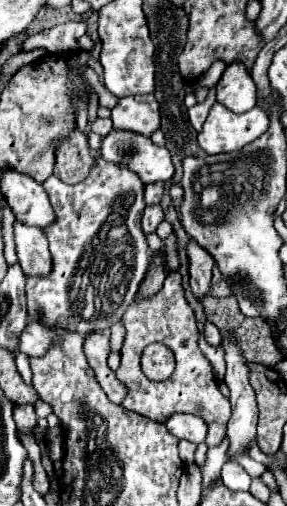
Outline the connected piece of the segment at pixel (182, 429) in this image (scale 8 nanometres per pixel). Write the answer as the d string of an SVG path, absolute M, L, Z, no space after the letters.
M174 414L166 422L166 428L174 432L176 438L186 438L194 444L202 444L206 440L206 422L192 414Z

